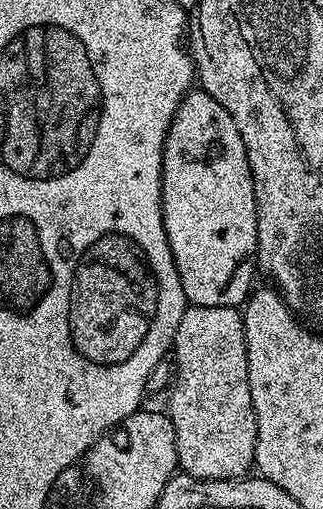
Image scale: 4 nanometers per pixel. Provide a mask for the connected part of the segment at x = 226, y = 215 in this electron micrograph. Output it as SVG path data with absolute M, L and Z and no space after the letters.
M203 90L186 92L181 104L178 105L173 114L173 120L169 123L169 129L165 135L165 145L161 155L161 217L171 246L173 261L179 274L179 282L185 291L186 301L198 308L203 306L237 308L244 305L251 292L249 283L253 280L253 272L255 273L255 257L257 254L257 203L255 202L255 190L253 189L253 175L247 162L245 143L231 118L231 114L227 114L227 110L223 110L223 106L219 106L219 102L215 102L215 98L211 98L211 94L207 94Z

